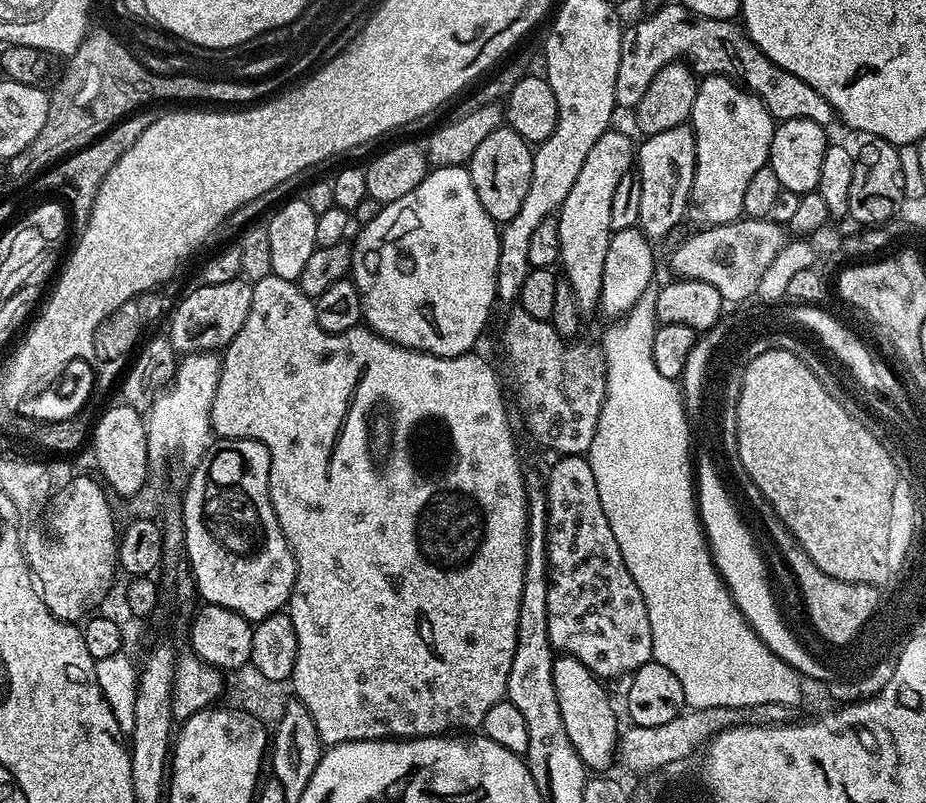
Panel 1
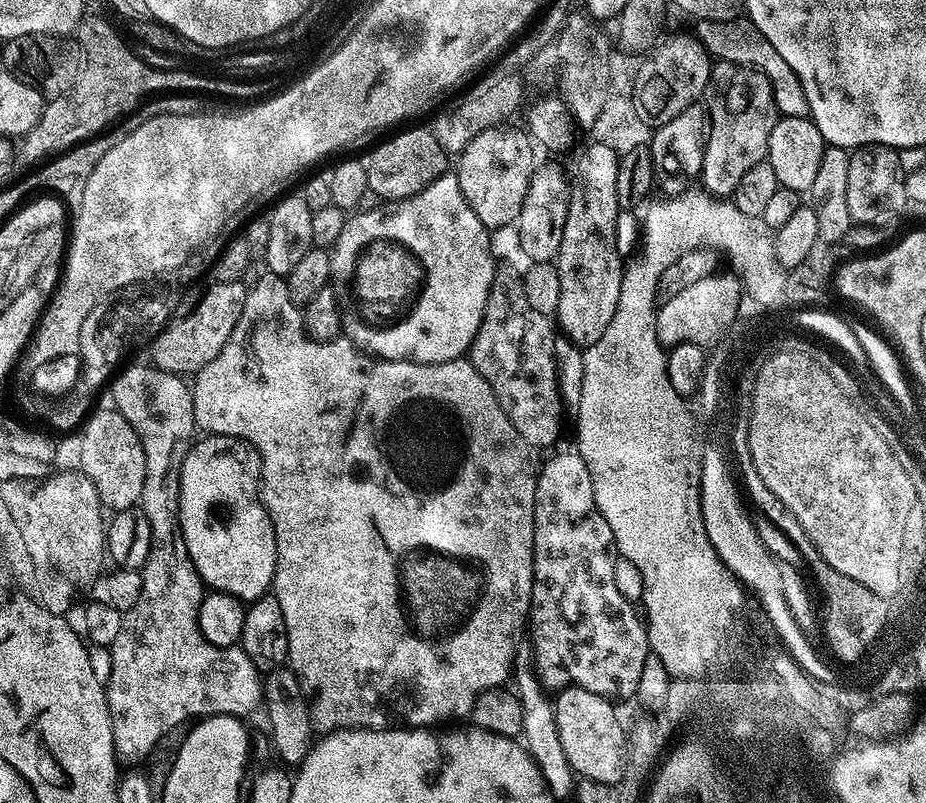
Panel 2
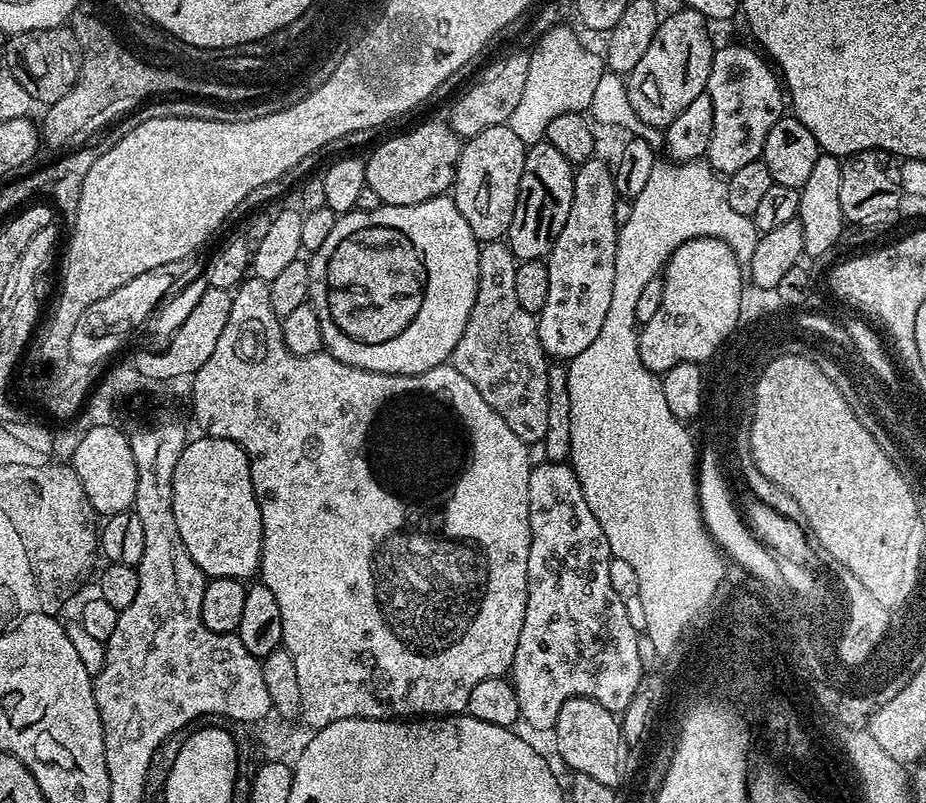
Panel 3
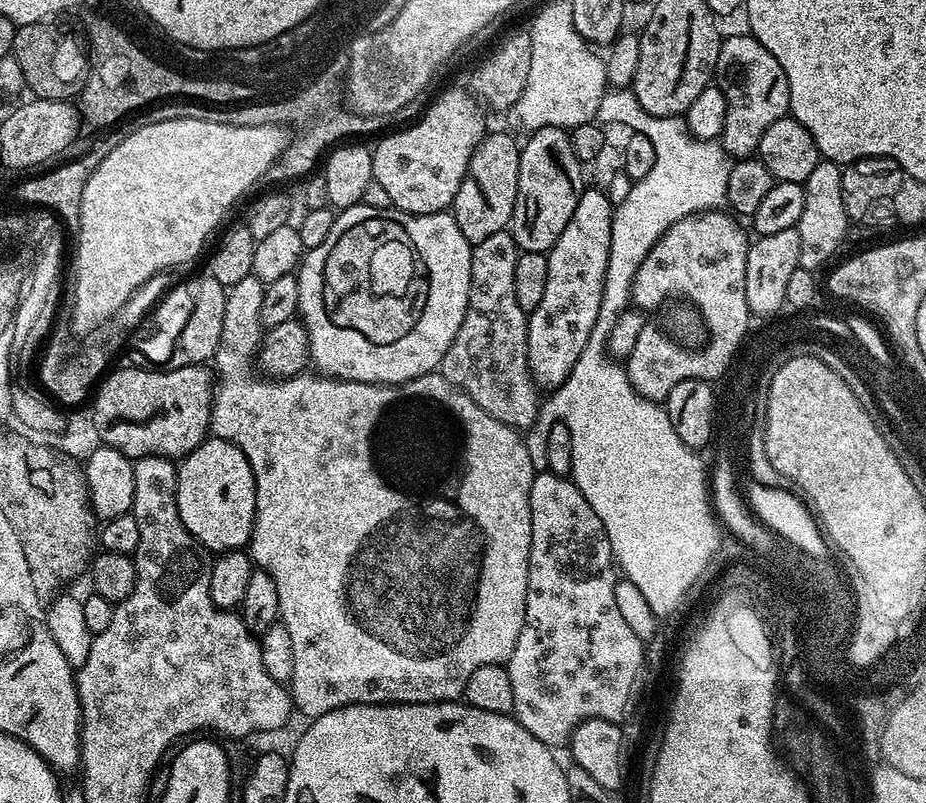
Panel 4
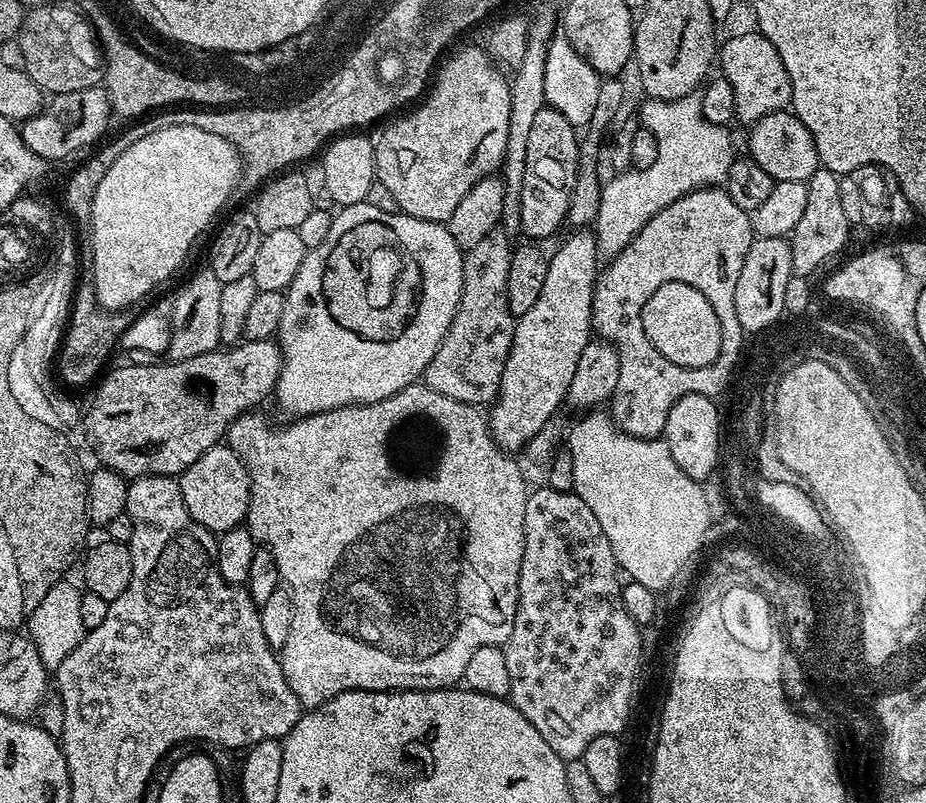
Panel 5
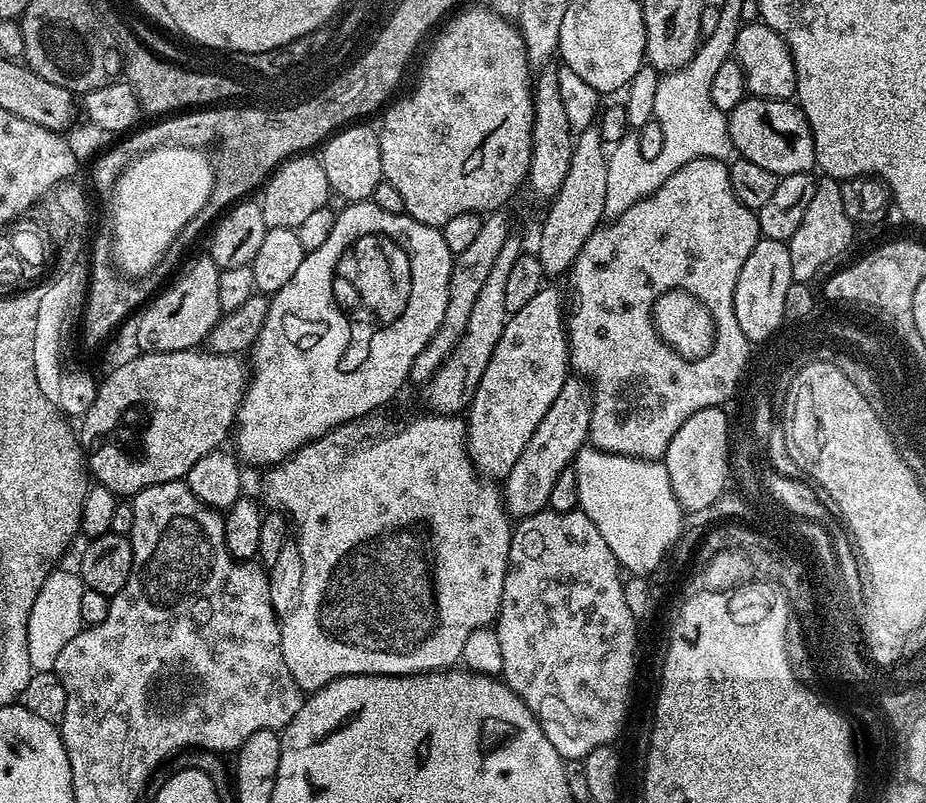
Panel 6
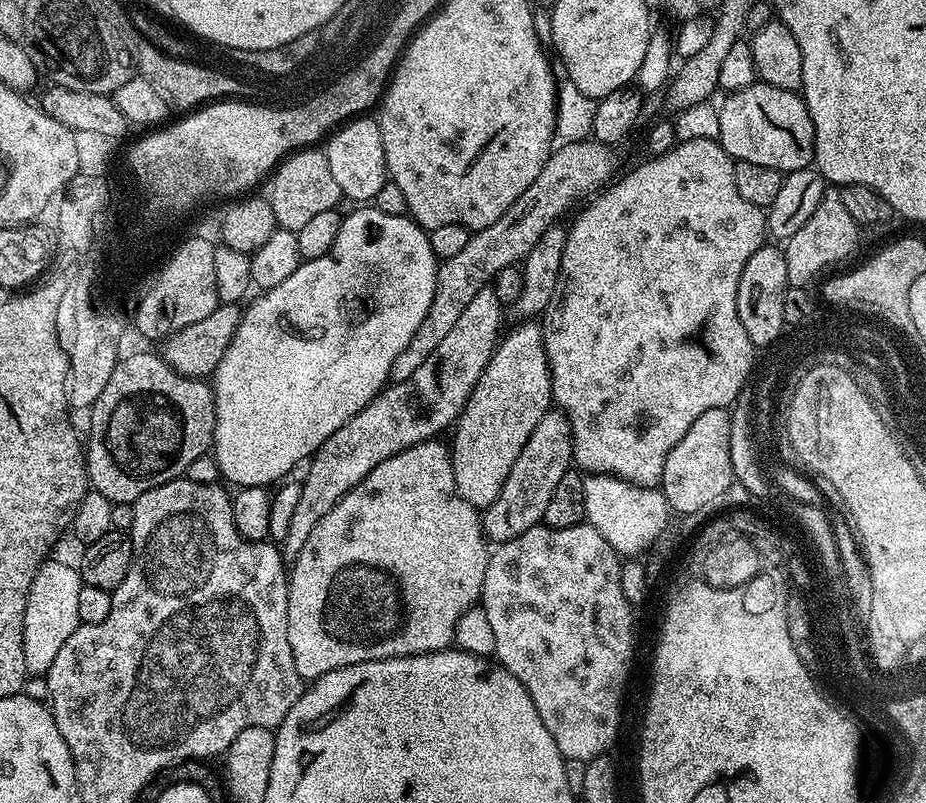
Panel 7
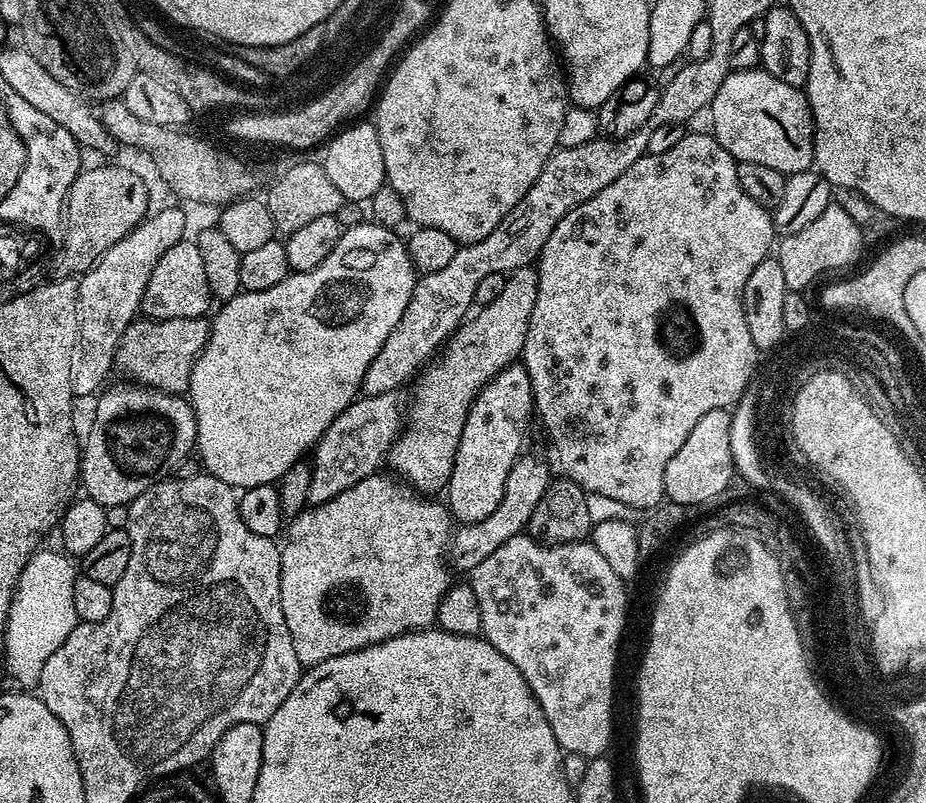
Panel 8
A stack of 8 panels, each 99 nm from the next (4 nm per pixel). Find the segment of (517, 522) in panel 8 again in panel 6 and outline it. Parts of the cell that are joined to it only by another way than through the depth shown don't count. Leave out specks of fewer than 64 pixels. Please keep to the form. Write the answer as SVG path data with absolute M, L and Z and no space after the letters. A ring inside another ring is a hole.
M570 376L558 397L554 398L553 405L546 410L545 417L534 430L534 435L522 450L521 457L502 482L504 507L509 517L521 520L547 507L557 475L575 461L577 453L587 443L591 413L591 387L581 377Z

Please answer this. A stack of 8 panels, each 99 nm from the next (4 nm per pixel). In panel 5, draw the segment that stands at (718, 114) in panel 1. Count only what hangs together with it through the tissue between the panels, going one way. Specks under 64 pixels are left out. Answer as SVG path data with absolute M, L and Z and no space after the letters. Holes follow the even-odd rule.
M759 30L740 32L718 48L718 68L725 78L734 86L734 106L736 120L745 126L757 124L766 114L785 111L792 102L790 74L786 74L786 66L782 66L782 58L778 58L778 50L770 46L770 42Z

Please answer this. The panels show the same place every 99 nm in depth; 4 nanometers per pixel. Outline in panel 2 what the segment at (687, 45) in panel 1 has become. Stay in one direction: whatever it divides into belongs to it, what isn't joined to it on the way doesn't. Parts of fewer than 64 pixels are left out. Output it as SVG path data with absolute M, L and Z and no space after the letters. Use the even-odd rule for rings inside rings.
M735 18L732 20L714 21L705 20L699 25L698 39L707 50L709 57L726 64L736 64L740 68L753 68L755 72L761 72L768 79L772 87L776 110L780 116L790 118L802 118L808 116L808 103L806 94L802 90L802 82L790 70L790 66L782 59L782 54L762 38L762 34L747 18Z

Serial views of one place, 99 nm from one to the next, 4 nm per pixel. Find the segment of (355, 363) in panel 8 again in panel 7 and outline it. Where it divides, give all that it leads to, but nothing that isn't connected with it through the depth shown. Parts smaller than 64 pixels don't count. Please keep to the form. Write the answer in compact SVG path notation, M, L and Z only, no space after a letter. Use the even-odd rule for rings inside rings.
M360 206L356 212L341 219L338 238L334 238L334 246L330 246L330 250L326 254L322 254L322 258L301 262L294 270L294 274L290 274L290 278L286 278L278 286L261 291L260 297L249 308L243 309L238 322L238 330L234 334L226 354L222 354L222 362L218 362L216 371L210 380L216 403L216 425L212 435L211 451L215 455L221 477L225 481L228 479L229 485L236 484L237 489L262 488L283 481L287 477L284 475L295 464L302 463L301 465L303 465L305 461L313 457L319 447L343 423L349 422L350 418L358 414L383 391L392 375L394 358L398 358L398 354L402 354L402 350L406 350L410 338L414 338L418 326L422 326L422 322L434 302L437 267L438 261L434 250L430 250L428 232L421 228L415 220L408 216L382 214L382 210L378 210L375 206Z

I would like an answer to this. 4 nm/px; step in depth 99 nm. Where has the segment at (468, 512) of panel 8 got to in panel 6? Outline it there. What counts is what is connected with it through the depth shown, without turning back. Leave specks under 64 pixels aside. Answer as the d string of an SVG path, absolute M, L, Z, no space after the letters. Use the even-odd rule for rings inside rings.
M545 286L522 310L511 313L493 347L489 365L471 393L466 408L468 456L477 473L489 481L503 482L507 478L570 377L565 308L565 293Z

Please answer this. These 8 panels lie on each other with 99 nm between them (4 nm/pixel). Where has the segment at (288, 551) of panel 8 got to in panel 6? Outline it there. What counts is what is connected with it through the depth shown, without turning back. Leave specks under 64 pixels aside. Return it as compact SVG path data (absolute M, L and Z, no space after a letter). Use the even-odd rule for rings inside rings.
M456 414L427 415L414 417L397 432L380 436L377 440L360 440L355 423L342 424L326 435L319 436L317 440L304 444L287 460L281 460L265 471L268 473L260 484L260 492L264 495L263 507L283 514L291 521L294 525L294 541L302 556L300 605L292 614L283 617L280 625L282 658L286 662L286 670L290 670L301 693L316 692L343 676L413 676L419 672L447 670L461 663L462 646L466 646L466 638L470 638L474 630L496 623L514 524L504 507L501 489L495 483L481 479L472 465L468 456L467 423Z

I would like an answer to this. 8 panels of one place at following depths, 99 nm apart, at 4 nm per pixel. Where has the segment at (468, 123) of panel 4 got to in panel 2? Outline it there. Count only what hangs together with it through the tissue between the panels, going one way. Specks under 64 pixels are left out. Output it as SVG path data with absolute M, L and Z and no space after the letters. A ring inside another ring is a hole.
M412 128L409 132L400 132L393 140L384 140L369 156L364 160L364 169L368 179L368 188L374 190L374 194L380 196L381 201L391 202L393 200L410 200L417 196L426 186L430 186L439 176L445 175L449 171L449 157L444 152L442 146L436 140L435 131L424 128Z

